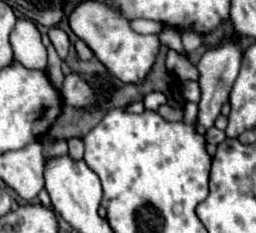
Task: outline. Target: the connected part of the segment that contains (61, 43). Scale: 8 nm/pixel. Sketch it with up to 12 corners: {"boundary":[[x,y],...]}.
{"boundary":[[58,27],[48,29],[52,45],[64,59],[70,47],[68,35]]}

